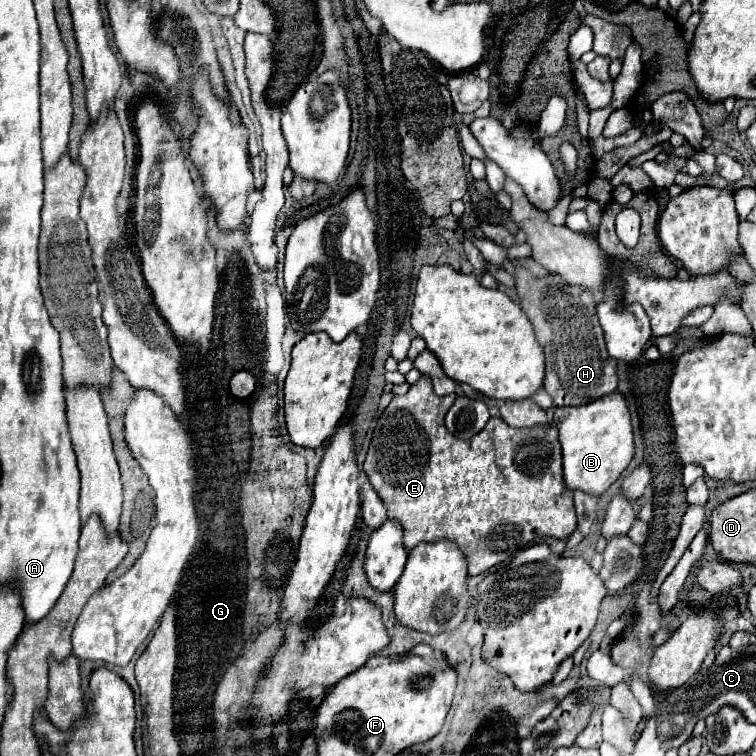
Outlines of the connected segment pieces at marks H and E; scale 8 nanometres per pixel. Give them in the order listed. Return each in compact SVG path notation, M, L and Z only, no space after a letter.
M523 266L515 268L515 290L523 312L535 326L537 340L545 348L545 390L557 406L583 406L617 390L617 360L607 354L597 306L591 294L565 284L565 280L557 274L537 278Z
M421 376L405 396L395 396L391 400L373 430L365 474L387 506L387 516L401 522L405 530L405 548L413 548L419 542L447 538L465 554L469 576L477 576L521 552L533 538L569 538L577 528L577 522L573 492L563 480L557 426L511 428L501 418L489 418L481 434L471 440L457 440L445 428L445 414L451 404L453 396L437 396L433 392L431 378Z

